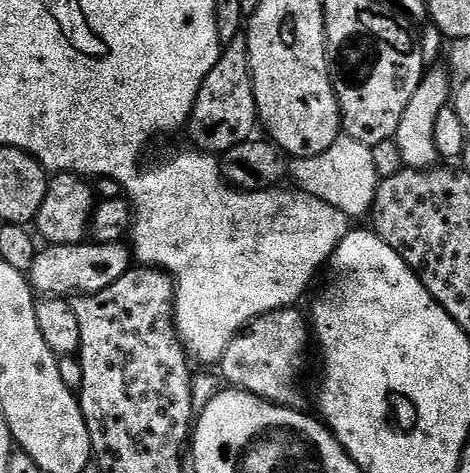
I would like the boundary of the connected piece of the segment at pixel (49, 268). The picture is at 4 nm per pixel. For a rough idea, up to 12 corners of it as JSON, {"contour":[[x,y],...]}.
{"contour":[[124,242],[47,245],[28,271],[45,297],[97,294],[132,269]]}

